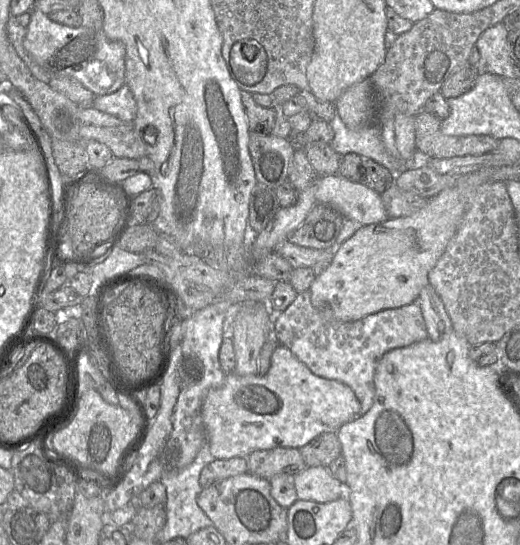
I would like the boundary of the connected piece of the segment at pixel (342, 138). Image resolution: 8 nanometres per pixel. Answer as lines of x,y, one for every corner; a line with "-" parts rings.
336,113
334,119
329,123
330,127
334,132
334,137
329,144
329,146
339,153
340,155
344,156
346,154
357,154
361,157
369,158
376,163
384,166
393,174
398,174
401,171
410,170
410,169
418,169
422,167
428,167
428,163
431,157
424,154
423,152
416,150
412,159
404,162
394,158
386,149
381,134
380,134
380,124
379,124
379,113
378,113
378,122
376,125
366,125
365,127
359,130
350,130

